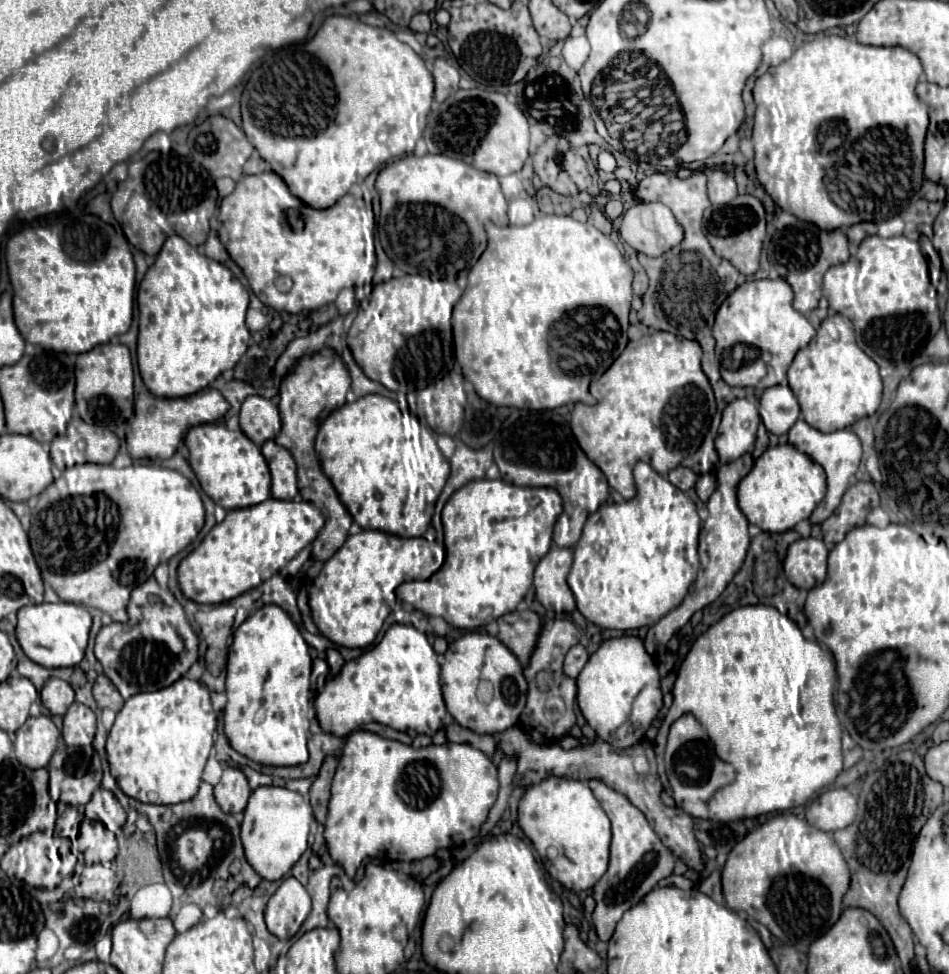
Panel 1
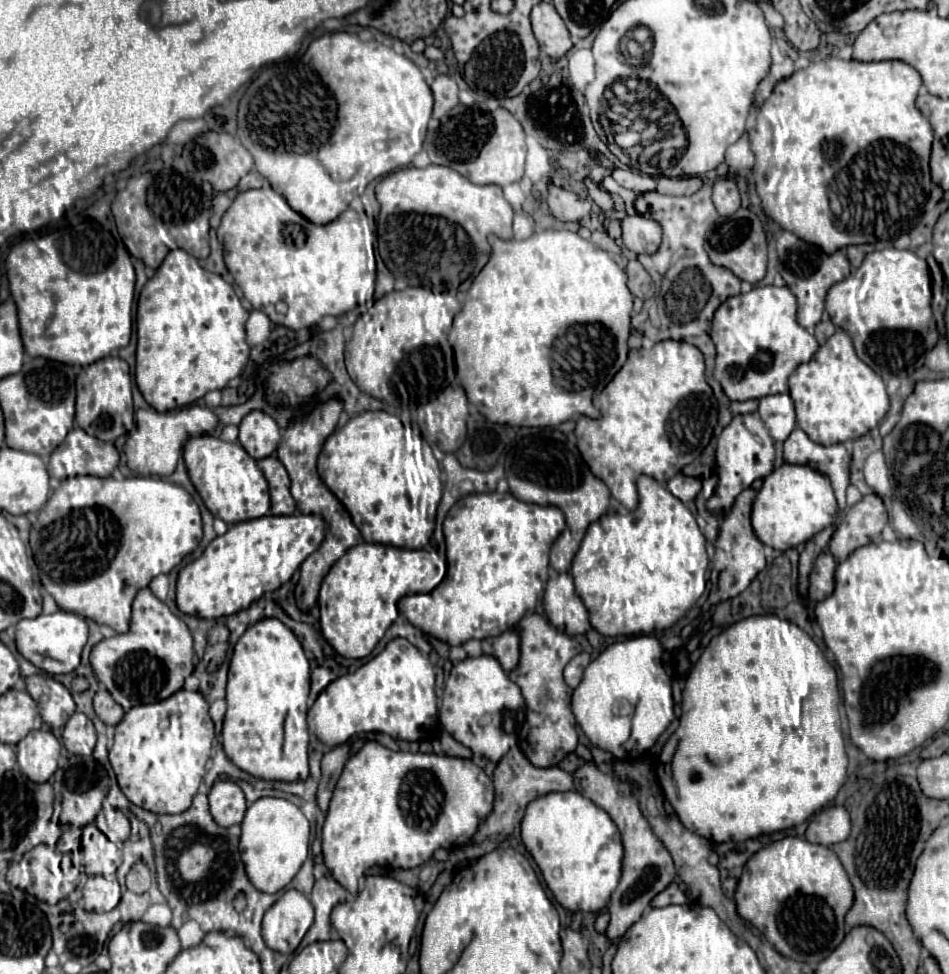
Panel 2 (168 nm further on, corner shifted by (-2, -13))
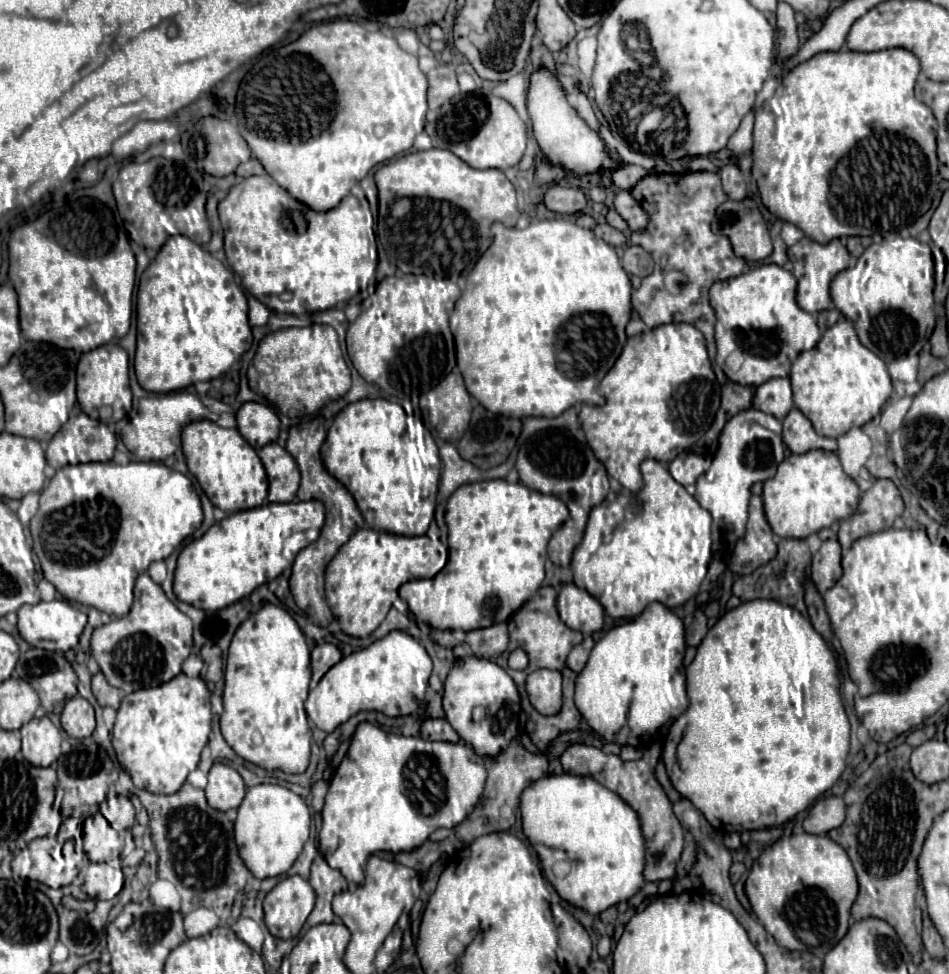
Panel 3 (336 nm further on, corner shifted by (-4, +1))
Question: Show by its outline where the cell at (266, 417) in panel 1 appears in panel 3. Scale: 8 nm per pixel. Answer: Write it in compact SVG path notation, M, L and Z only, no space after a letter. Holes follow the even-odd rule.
M246 402L240 406L238 414L238 432L258 450L264 444L276 442L280 432L280 420L276 412L260 402Z

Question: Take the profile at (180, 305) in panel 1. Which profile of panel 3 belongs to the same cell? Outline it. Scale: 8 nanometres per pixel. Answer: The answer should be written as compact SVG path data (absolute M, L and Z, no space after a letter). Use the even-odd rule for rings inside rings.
M182 234L170 236L160 248L158 256L144 270L138 286L136 315L134 370L140 386L148 392L166 394L184 390L200 380L214 380L224 374L252 346L248 302L244 292L236 284L234 274L208 250Z

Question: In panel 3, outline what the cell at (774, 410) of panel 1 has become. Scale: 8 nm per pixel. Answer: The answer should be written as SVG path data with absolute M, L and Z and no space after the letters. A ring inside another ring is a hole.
M772 378L772 380L764 382L762 386L758 386L752 406L756 410L776 416L778 420L784 420L786 414L794 408L790 380L788 378Z

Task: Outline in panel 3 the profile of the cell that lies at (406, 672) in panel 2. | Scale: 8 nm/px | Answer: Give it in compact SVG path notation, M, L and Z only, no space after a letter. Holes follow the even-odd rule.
M402 630L386 634L364 650L352 652L336 668L330 668L320 684L310 690L304 706L308 718L324 732L334 732L340 724L362 710L376 710L390 718L410 716L426 702L432 660L424 646Z

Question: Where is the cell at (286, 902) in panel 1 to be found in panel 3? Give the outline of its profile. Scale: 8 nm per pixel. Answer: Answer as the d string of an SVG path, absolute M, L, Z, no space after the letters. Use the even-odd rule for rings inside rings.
M288 876L278 882L264 898L264 922L270 934L284 940L298 936L314 902L316 894L308 880Z

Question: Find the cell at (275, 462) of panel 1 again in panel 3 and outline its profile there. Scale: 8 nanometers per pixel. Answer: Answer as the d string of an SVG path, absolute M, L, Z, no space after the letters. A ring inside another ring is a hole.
M272 442L260 450L260 460L268 474L268 502L292 502L300 484L294 458L280 444Z

